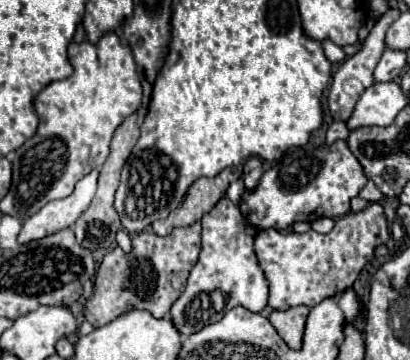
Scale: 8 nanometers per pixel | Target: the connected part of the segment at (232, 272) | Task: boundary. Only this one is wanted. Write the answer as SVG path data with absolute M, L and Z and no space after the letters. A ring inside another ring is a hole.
M225 195L201 219L201 223L203 223L203 249L199 255L199 263L193 267L185 291L171 307L171 319L183 335L191 335L203 329L205 325L219 321L235 305L243 305L249 311L259 313L269 299L269 283L257 263L257 255L253 249L253 241L259 229L249 225L247 219L241 215L241 209L235 203L231 203ZM213 291L219 291L223 295L225 305L221 309L219 307L215 309L211 303Z

